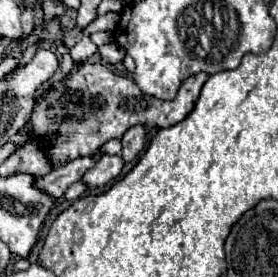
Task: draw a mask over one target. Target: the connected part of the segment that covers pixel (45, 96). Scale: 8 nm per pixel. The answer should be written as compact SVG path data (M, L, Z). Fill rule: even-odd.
M81 62L69 76L63 76L61 80L51 78L49 86L37 94L29 116L31 128L27 130L27 136L41 142L53 166L63 166L79 156L95 156L107 140L121 140L123 134L137 124L169 128L183 122L195 108L205 82L207 74L195 74L181 84L173 100L157 100L155 96L143 94L131 78L119 76L97 62Z

